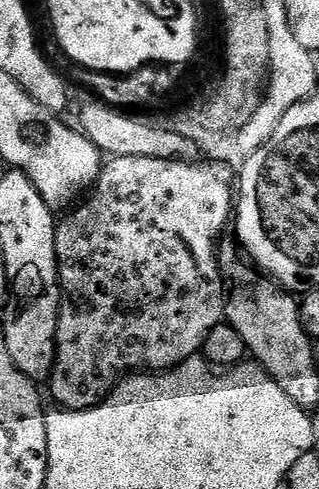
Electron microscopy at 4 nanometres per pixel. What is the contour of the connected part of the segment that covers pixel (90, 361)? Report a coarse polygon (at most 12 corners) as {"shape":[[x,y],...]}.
{"shape":[[109,158],[57,222],[47,385],[97,406],[226,321],[221,162]]}

